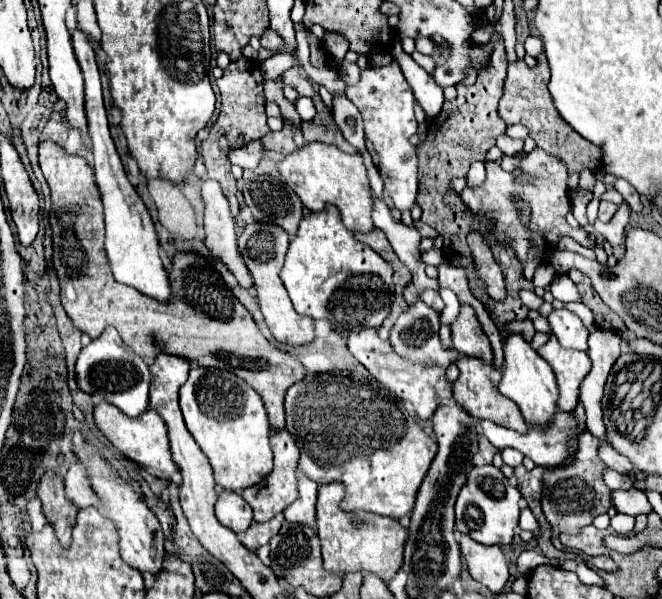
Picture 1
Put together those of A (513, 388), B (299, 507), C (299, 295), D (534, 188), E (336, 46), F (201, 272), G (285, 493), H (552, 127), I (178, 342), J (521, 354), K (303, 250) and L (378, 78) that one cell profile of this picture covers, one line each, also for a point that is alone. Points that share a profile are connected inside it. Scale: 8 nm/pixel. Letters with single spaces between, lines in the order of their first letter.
A J
B
C K
D
E
F I
G
H
L

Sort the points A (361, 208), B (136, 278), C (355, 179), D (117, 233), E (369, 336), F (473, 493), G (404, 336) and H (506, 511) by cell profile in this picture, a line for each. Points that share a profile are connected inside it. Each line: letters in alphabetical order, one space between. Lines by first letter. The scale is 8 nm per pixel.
A C
B D
E
F H
G

